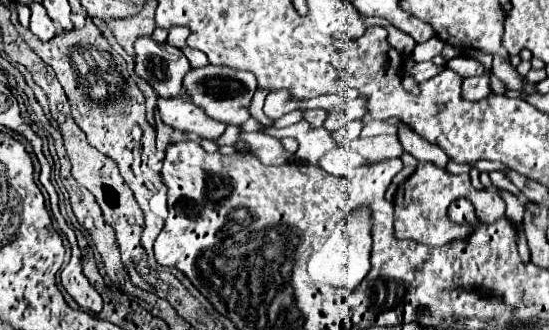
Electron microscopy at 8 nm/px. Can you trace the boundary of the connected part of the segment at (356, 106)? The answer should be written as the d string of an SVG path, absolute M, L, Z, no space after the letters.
M359 96L357 100L347 102L347 106L345 106L343 110L345 110L345 114L347 114L349 120L363 120L363 118L369 114L369 110L367 110L367 100L365 100L363 96Z

